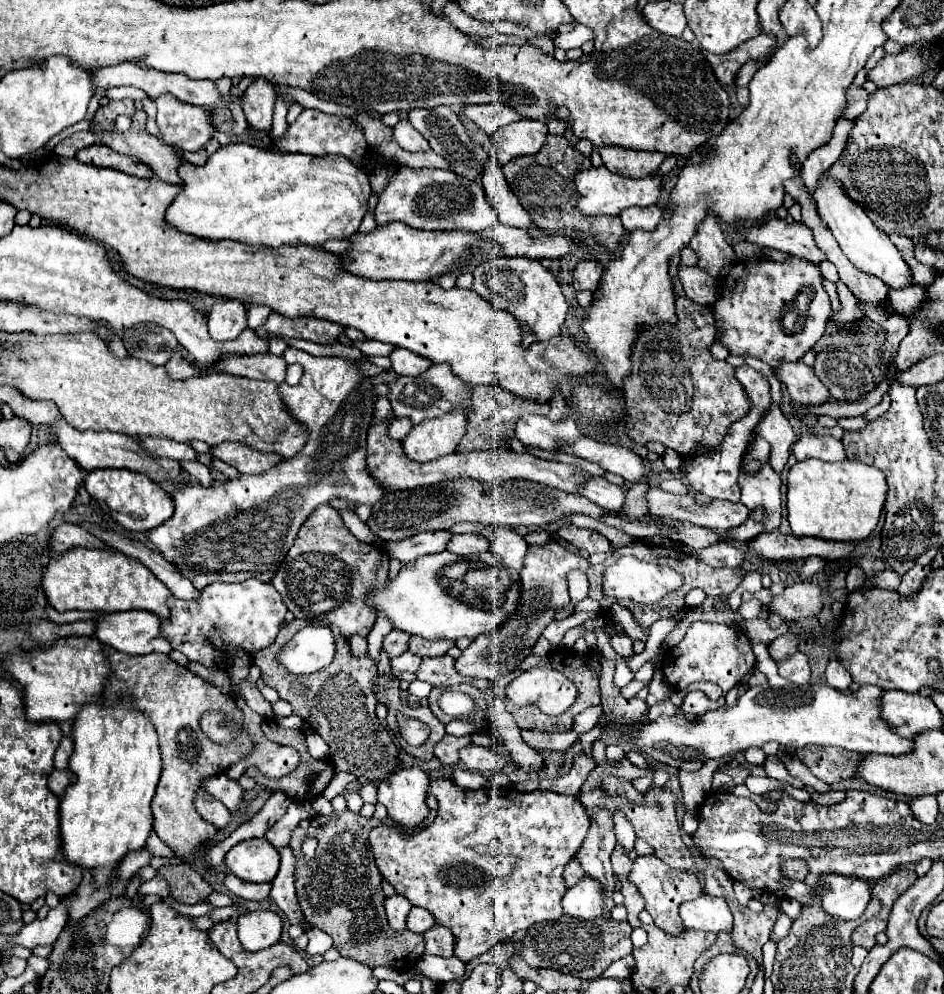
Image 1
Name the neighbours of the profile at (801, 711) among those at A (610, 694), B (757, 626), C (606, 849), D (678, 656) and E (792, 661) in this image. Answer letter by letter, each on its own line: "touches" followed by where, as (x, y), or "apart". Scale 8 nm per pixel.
A: touches (632, 723)
B: touches (760, 642)
C: apart
D: touches (753, 654)
E: touches (788, 678)

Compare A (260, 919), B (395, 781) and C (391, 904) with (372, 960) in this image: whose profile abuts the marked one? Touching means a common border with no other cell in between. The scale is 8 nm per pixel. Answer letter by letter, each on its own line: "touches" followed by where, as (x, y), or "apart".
A: apart
B: touches (393, 819)
C: touches (387, 919)

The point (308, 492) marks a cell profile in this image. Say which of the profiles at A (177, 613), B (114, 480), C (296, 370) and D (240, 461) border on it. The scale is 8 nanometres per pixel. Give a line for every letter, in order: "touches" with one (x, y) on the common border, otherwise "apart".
A: touches (238, 581)
B: touches (169, 517)
C: touches (301, 374)
D: touches (263, 473)

